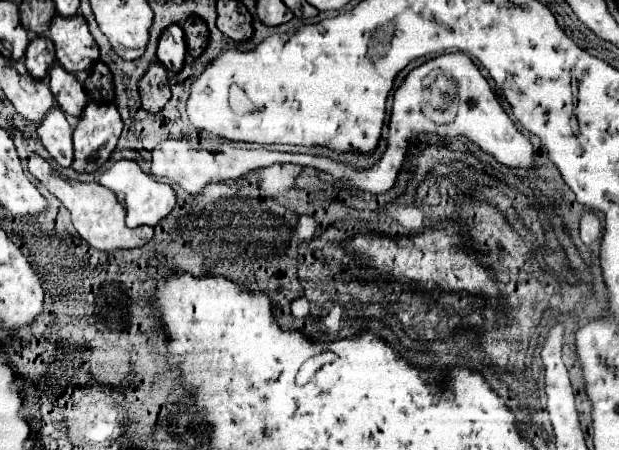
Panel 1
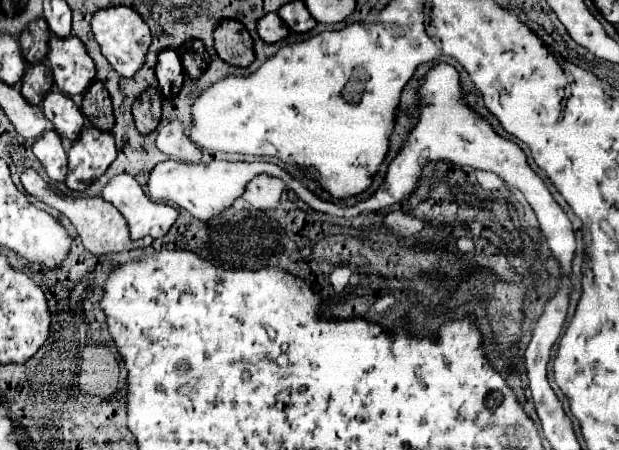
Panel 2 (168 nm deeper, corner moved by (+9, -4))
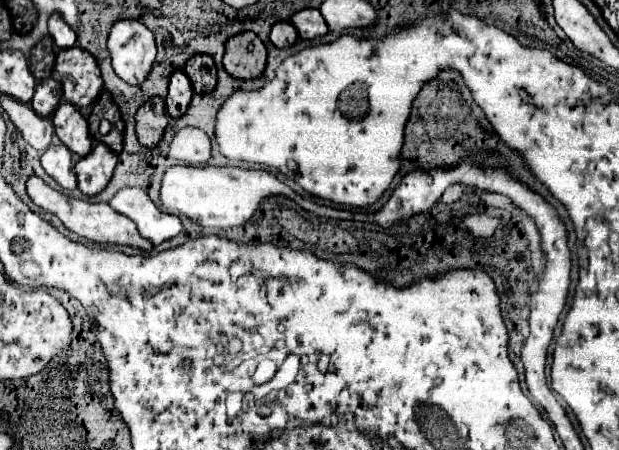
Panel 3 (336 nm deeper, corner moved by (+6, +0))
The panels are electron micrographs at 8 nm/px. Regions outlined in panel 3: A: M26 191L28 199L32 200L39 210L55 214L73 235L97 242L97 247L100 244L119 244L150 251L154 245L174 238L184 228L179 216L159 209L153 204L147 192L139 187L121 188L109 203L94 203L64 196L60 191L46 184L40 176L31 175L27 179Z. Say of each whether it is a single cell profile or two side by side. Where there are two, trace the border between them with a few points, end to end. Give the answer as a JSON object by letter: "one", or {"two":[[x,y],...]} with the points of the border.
{"A":{"two":[[107,203],[116,211],[125,215],[135,225],[137,231],[153,245]]}}

